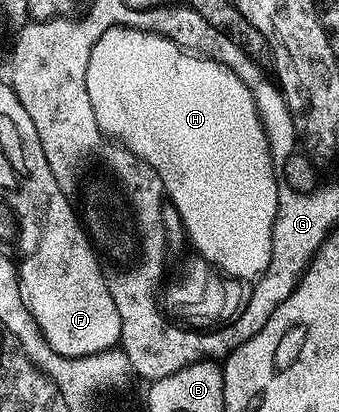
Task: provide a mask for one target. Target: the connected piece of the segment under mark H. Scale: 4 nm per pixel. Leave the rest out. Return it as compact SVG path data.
M113 27L105 31L100 37L100 41L96 41L96 45L92 45L92 53L88 57L88 69L86 70L86 88L88 89L88 101L92 101L92 111L96 113L96 121L98 127L107 136L110 135L114 139L119 139L123 143L123 148L126 148L129 152L137 155L138 158L143 159L148 165L152 165L152 169L156 169L156 173L160 177L162 182L163 192L174 202L174 207L178 210L178 215L182 218L182 227L186 230L186 235L190 238L190 243L195 247L197 254L201 258L205 259L207 264L211 268L223 271L226 275L231 275L234 279L250 279L249 281L257 280L259 277L265 276L268 265L270 264L270 258L272 257L272 237L274 236L274 222L278 216L278 200L280 198L280 192L278 192L278 179L280 183L279 172L275 171L272 165L272 153L270 152L270 146L268 145L268 137L266 136L266 130L262 124L262 119L258 115L256 109L256 101L250 103L250 107L234 107L234 83L202 83L202 79L198 79L198 83L190 83L190 79L182 79L182 83L170 83L170 44L173 41L164 38L162 35L154 35L150 31L137 31L135 27Z

